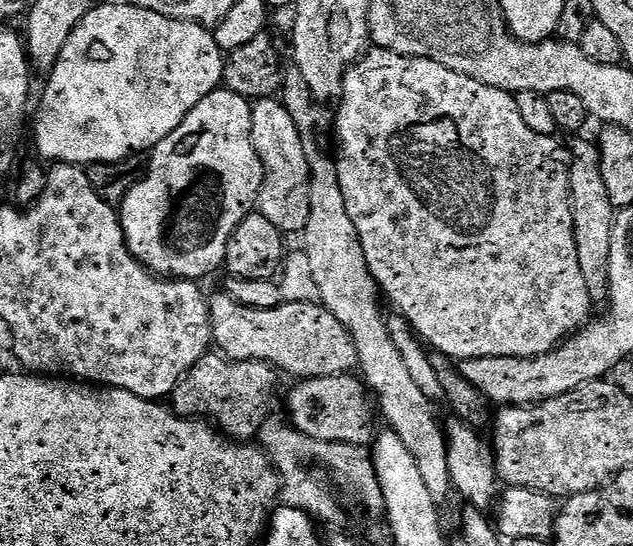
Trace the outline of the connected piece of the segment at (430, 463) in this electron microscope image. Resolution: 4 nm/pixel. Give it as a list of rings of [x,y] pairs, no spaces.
[[[296,66],[285,68],[279,99],[285,105],[287,114],[291,114],[301,135],[303,154],[307,154],[311,215],[307,218],[303,233],[303,251],[307,254],[307,262],[311,262],[311,278],[315,278],[317,300],[325,305],[328,312],[335,314],[335,318],[339,318],[353,339],[360,379],[365,381],[375,397],[380,415],[382,412],[389,423],[386,425],[411,452],[411,458],[415,460],[419,475],[427,486],[427,494],[431,494],[438,506],[444,505],[444,500],[453,492],[453,483],[447,470],[442,421],[433,417],[434,403],[423,394],[423,390],[419,390],[419,386],[415,386],[407,366],[403,366],[403,358],[399,358],[399,350],[395,350],[395,342],[391,342],[386,313],[381,313],[382,301],[379,299],[377,281],[369,272],[355,222],[351,222],[347,202],[343,202],[343,190],[339,190],[337,161],[330,153],[328,156],[317,141],[317,119],[321,116],[317,109],[320,108],[318,101],[313,99],[311,86],[307,86],[306,79]]]

